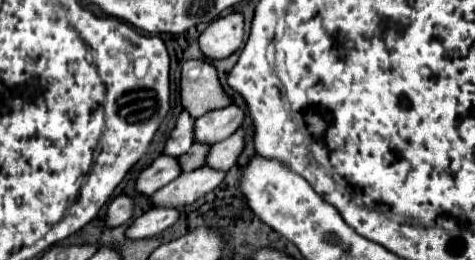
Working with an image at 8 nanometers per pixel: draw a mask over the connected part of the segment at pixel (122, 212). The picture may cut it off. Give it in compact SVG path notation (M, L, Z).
M128 195L116 197L108 207L106 225L116 227L116 225L122 225L122 223L130 221L132 215L134 215L134 209L136 209L136 201L132 197L128 197Z

